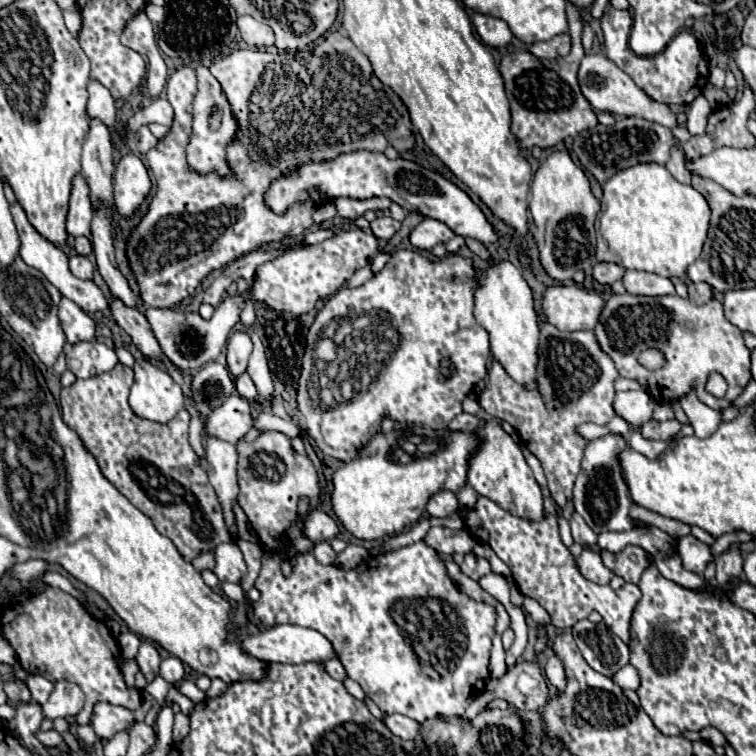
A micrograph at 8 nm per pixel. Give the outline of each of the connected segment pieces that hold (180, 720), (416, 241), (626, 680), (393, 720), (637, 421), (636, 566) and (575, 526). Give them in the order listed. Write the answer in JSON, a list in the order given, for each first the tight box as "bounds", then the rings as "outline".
[{"bounds":[172,712,190,744],"outline":[[[178,712],[176,714],[176,722],[174,722],[174,734],[172,734],[174,744],[180,744],[188,736],[188,732],[190,732],[190,720],[188,720],[186,714]]]},{"bounds":[410,218,454,250],"outline":[[[424,218],[410,232],[410,242],[418,250],[432,250],[436,244],[446,244],[452,238],[454,238],[454,232],[444,222],[438,222],[434,218]]]},{"bounds":[614,664,640,690],"outline":[[[628,664],[628,666],[624,666],[624,668],[614,676],[614,682],[616,682],[620,688],[624,688],[624,690],[636,690],[638,684],[640,684],[640,680],[638,680],[638,670],[636,670],[632,664]]]},{"bounds":[382,714,420,740],"outline":[[[388,714],[382,718],[382,722],[390,728],[392,734],[396,734],[404,740],[414,740],[418,734],[418,728],[420,728],[418,722],[414,722],[408,716],[402,716],[402,714]]]},{"bounds":[614,390,656,428],"outline":[[[632,390],[632,392],[618,392],[614,400],[614,410],[618,416],[622,416],[630,426],[638,428],[644,422],[652,418],[656,402],[648,396],[644,390]]]},{"bounds":[600,546,648,584],"outline":[[[626,546],[622,552],[618,554],[610,554],[610,552],[600,552],[604,558],[604,564],[616,574],[622,576],[626,582],[638,584],[640,574],[644,572],[644,568],[648,566],[648,554],[638,548],[638,546]]]},{"bounds":[570,512,596,546],"outline":[[[576,512],[570,518],[570,528],[572,528],[572,536],[576,542],[580,542],[582,546],[592,546],[596,544],[596,534],[588,528],[588,524],[584,522],[582,516],[578,516]]]}]

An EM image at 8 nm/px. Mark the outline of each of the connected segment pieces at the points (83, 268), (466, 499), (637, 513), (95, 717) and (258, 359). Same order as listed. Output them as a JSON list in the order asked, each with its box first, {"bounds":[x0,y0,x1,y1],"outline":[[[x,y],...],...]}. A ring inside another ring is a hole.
[{"bounds":[70,254,94,280],"outline":[[[72,254],[70,256],[70,272],[82,280],[90,280],[94,278],[94,268],[90,264],[90,260],[86,256],[80,254]]]},{"bounds":[458,486,476,508],"outline":[[[462,486],[460,488],[460,492],[458,492],[458,500],[460,500],[460,506],[462,508],[470,508],[470,506],[474,506],[476,504],[476,490],[472,488],[472,486]]]},{"bounds":[630,504,690,538],"outline":[[[632,504],[632,510],[630,510],[630,516],[634,520],[640,520],[640,522],[646,522],[650,526],[656,526],[660,530],[664,530],[666,534],[670,534],[672,538],[682,538],[682,536],[688,536],[690,534],[690,526],[684,524],[684,522],[678,522],[678,520],[670,520],[670,518],[664,518],[660,514],[654,514],[650,510],[644,510],[636,504]]]},{"bounds":[92,692,154,736],"outline":[[[142,692],[142,706],[138,710],[126,710],[122,706],[98,702],[92,710],[92,728],[96,736],[114,736],[116,732],[128,728],[132,722],[142,722],[146,712],[154,706],[150,694]]]},{"bounds":[244,328,274,402],"outline":[[[244,328],[248,332],[248,336],[254,342],[254,350],[250,354],[250,362],[248,362],[248,374],[252,376],[258,394],[260,394],[260,402],[266,402],[272,398],[274,386],[272,386],[272,378],[270,378],[270,370],[268,370],[268,362],[266,362],[266,354],[264,354],[264,346],[258,338],[258,334],[252,328]]]}]

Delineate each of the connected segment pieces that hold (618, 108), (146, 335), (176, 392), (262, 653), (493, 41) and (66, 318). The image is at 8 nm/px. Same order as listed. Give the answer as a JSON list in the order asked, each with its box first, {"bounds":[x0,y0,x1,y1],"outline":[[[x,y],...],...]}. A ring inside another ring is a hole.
[{"bounds":[578,54,676,128],"outline":[[[586,54],[580,62],[580,70],[578,70],[578,84],[582,88],[582,94],[586,96],[586,100],[590,102],[590,106],[596,112],[610,112],[616,116],[638,116],[650,122],[658,122],[666,128],[674,128],[676,126],[676,118],[670,112],[670,108],[666,104],[654,102],[650,100],[636,84],[634,80],[622,72],[612,60],[608,60],[604,54]]]},{"bounds":[108,294,160,358],"outline":[[[108,294],[108,306],[110,306],[110,314],[116,320],[116,324],[132,336],[138,350],[150,358],[160,358],[158,342],[156,342],[154,334],[150,332],[150,326],[142,312],[122,304],[122,300],[118,300],[112,294]]]},{"bounds":[130,358,184,422],"outline":[[[140,358],[134,364],[134,384],[130,390],[130,408],[136,416],[168,422],[184,408],[180,386],[152,362]]]},{"bounds":[240,624,334,664],"outline":[[[278,624],[272,628],[258,630],[254,634],[246,634],[240,638],[242,652],[270,664],[270,662],[288,662],[288,664],[300,664],[300,662],[322,662],[334,656],[332,644],[316,630],[294,626],[294,624]]]},{"bounds":[472,14,512,48],"outline":[[[476,14],[472,22],[474,22],[474,28],[476,28],[478,36],[488,46],[500,48],[500,46],[506,46],[512,40],[512,32],[510,32],[508,24],[500,18],[486,16],[486,14]]]},{"bounds":[58,296,96,344],"outline":[[[64,296],[58,306],[58,318],[60,318],[62,330],[66,334],[66,340],[70,344],[94,338],[94,332],[96,332],[94,320],[80,306],[76,306],[72,300],[68,300]]]}]

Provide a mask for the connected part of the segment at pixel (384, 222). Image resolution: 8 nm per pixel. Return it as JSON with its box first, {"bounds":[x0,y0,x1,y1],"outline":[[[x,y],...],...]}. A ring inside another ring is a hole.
{"bounds":[370,218,400,240],"outline":[[[376,218],[374,222],[370,222],[370,228],[374,232],[376,238],[380,240],[390,240],[398,230],[400,230],[400,222],[394,218]]]}

